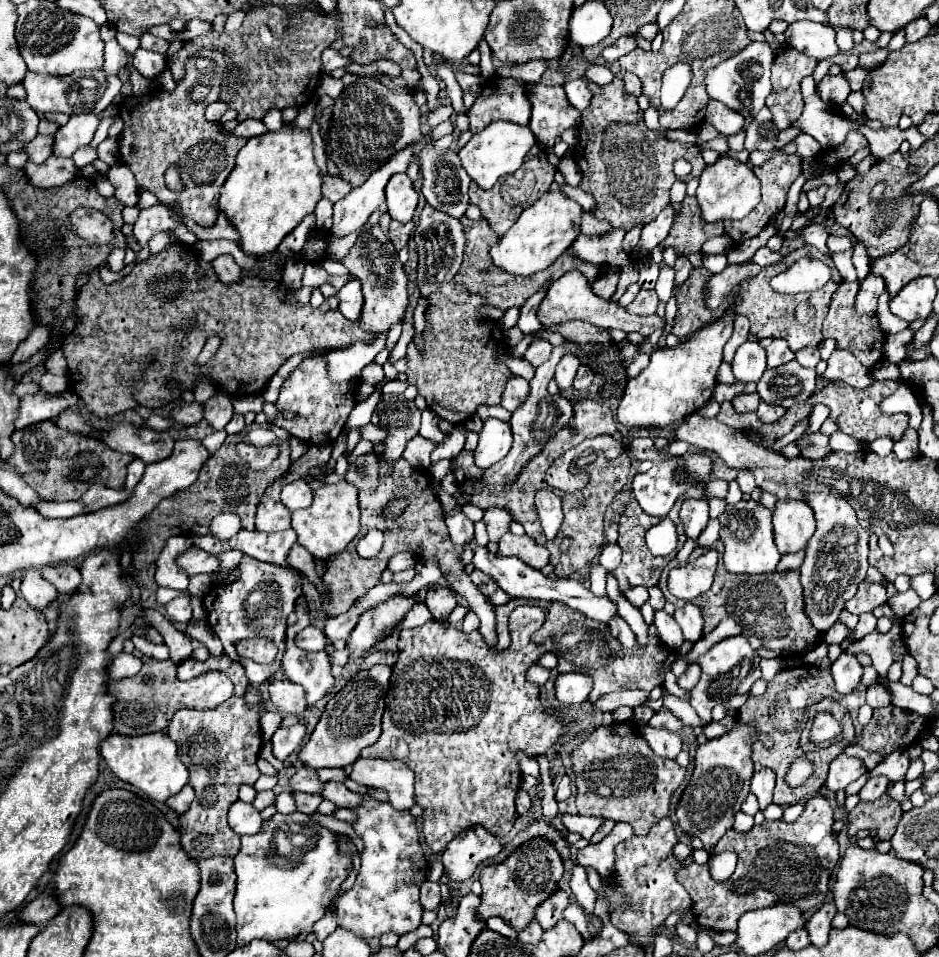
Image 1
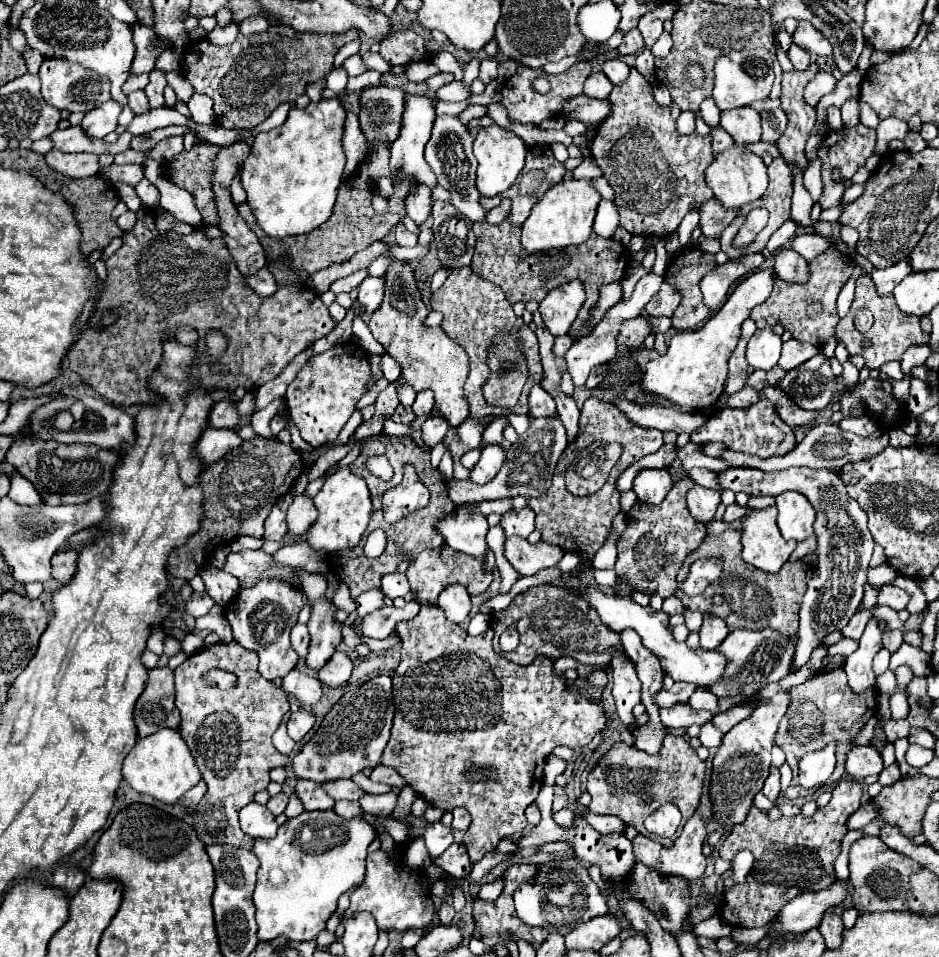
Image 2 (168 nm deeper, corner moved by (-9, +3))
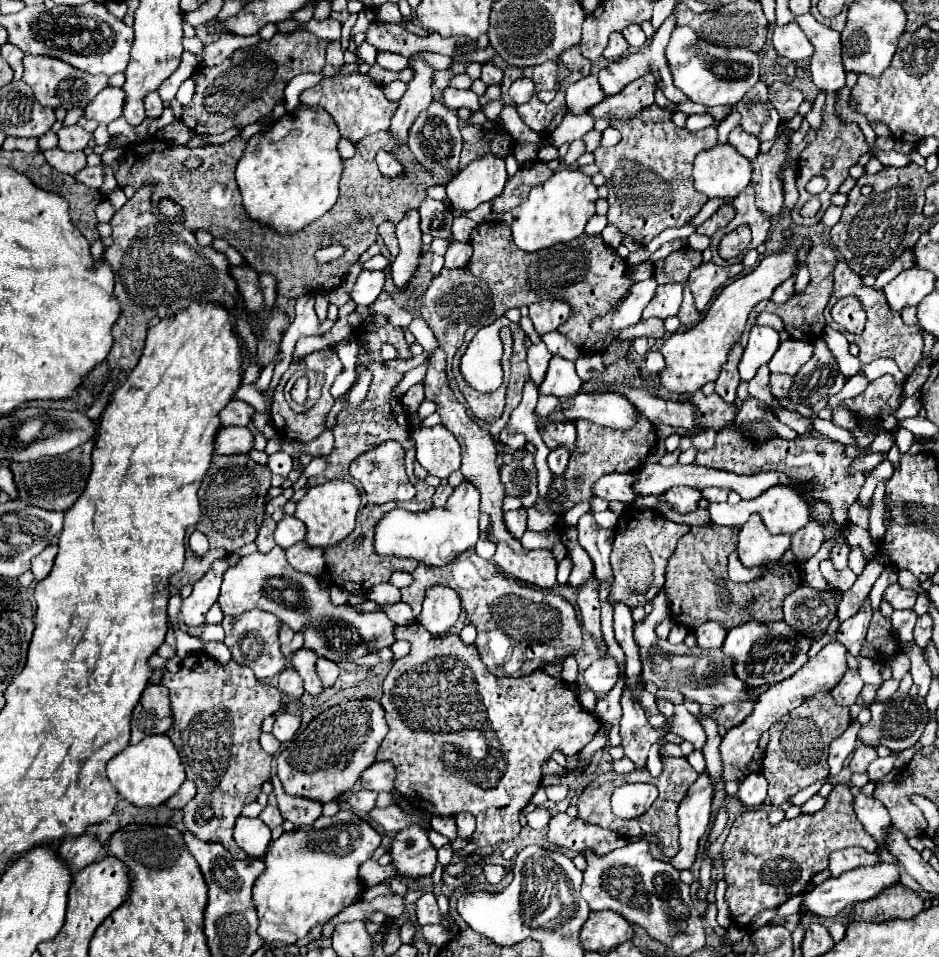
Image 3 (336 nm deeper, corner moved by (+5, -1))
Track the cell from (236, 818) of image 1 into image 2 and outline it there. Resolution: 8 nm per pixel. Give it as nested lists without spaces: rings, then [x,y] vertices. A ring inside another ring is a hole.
[[[252,801],[240,809],[240,827],[250,837],[268,839],[268,837],[274,837],[278,823],[274,821],[274,815],[268,811],[266,805]]]

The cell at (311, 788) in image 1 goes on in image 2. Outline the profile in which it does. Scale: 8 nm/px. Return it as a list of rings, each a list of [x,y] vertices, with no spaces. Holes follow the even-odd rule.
[[[338,779],[338,781],[326,781],[320,785],[332,799],[350,799],[350,801],[358,801],[358,797],[362,797],[362,789],[356,787],[350,779]]]

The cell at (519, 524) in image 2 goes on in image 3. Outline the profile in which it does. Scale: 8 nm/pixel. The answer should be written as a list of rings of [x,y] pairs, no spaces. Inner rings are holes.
[[[520,507],[520,509],[516,509],[516,511],[506,511],[504,515],[506,515],[504,519],[506,519],[508,531],[510,531],[516,539],[520,539],[522,533],[526,531],[526,509]]]

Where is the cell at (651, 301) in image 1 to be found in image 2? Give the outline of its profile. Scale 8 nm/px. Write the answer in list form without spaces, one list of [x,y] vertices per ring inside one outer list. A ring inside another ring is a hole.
[[[664,281],[662,287],[660,287],[660,291],[658,291],[658,293],[650,299],[650,303],[644,307],[644,313],[646,313],[646,315],[652,315],[652,317],[662,317],[662,315],[672,317],[672,313],[674,313],[676,307],[678,307],[678,301],[680,301],[678,291]]]

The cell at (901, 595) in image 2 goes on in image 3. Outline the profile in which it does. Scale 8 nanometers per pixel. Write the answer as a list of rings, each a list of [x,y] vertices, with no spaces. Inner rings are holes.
[[[898,583],[890,585],[884,593],[884,597],[892,603],[894,609],[912,609],[916,603],[916,593],[912,589],[904,589]]]

